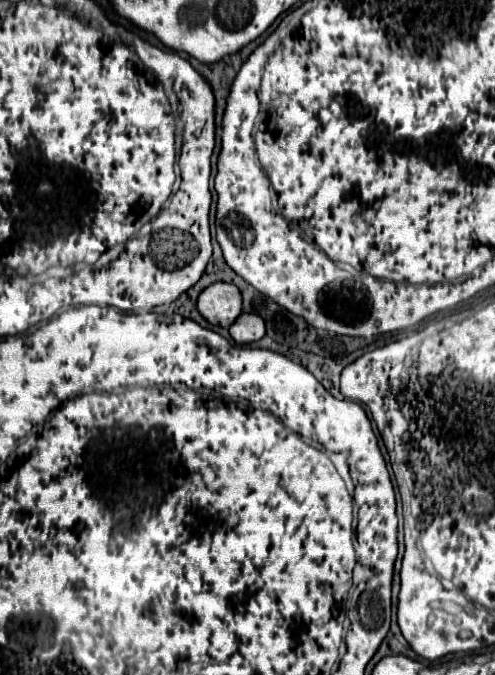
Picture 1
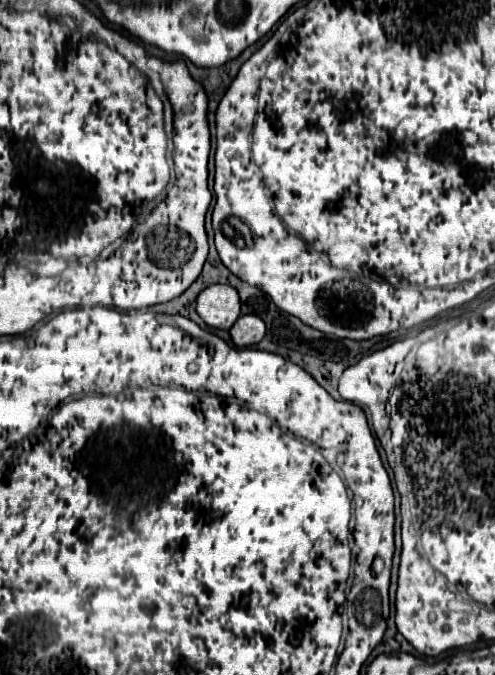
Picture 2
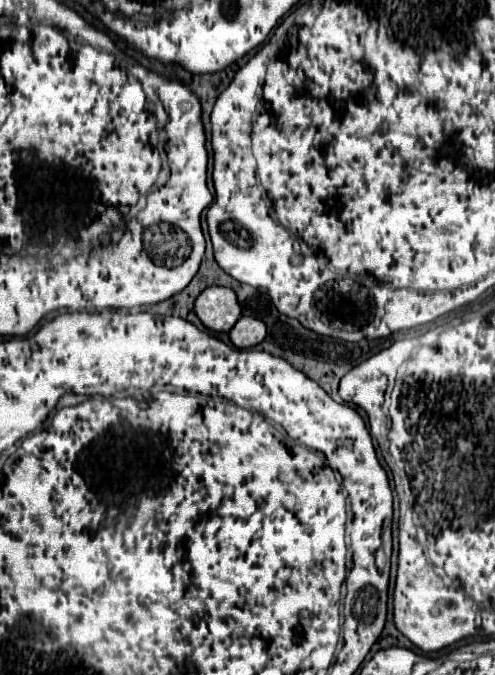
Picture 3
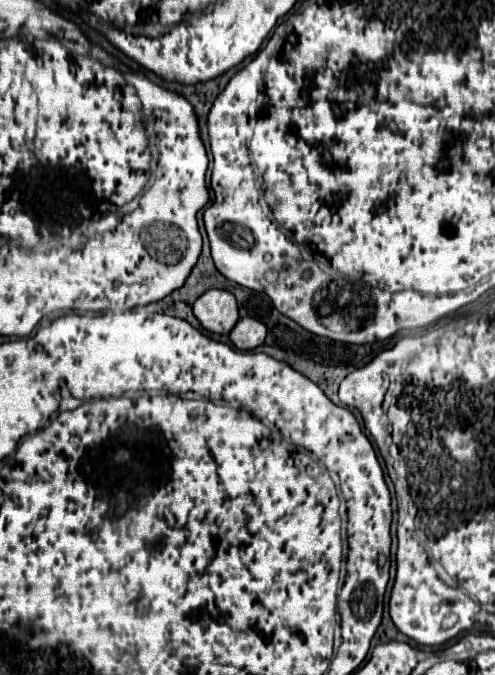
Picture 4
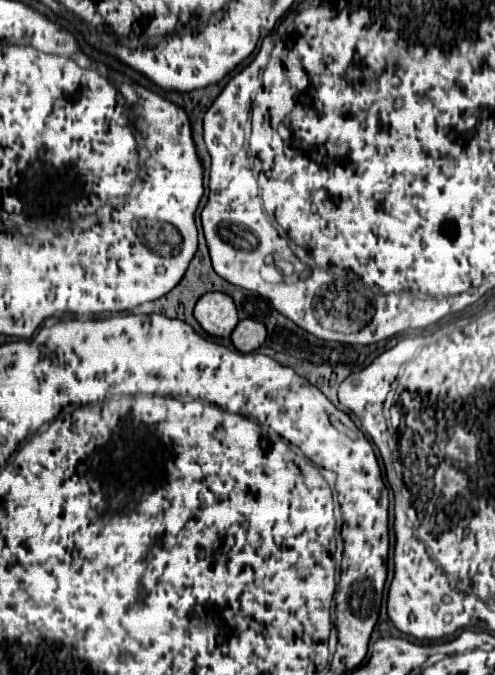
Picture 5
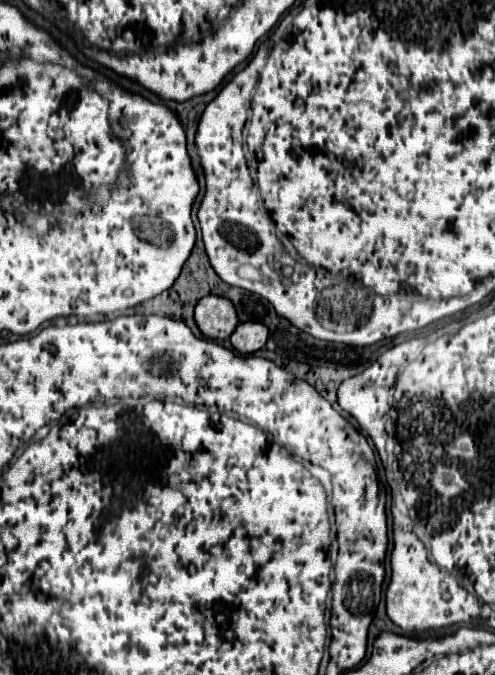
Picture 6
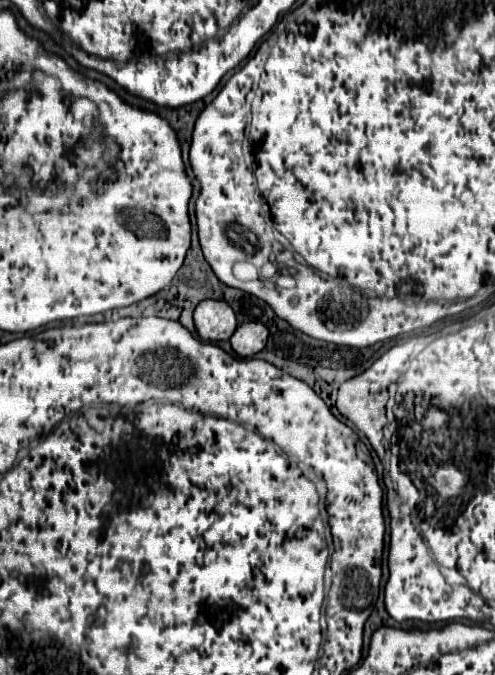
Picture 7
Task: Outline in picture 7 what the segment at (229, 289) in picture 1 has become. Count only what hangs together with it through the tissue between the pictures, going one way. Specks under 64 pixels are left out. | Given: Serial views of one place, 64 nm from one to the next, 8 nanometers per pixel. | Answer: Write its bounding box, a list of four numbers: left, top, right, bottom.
[194,300,236,342]

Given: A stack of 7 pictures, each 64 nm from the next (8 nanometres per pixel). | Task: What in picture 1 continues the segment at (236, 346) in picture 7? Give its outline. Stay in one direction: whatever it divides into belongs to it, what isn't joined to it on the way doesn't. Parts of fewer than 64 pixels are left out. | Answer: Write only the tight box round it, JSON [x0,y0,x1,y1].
[230,314,264,344]

